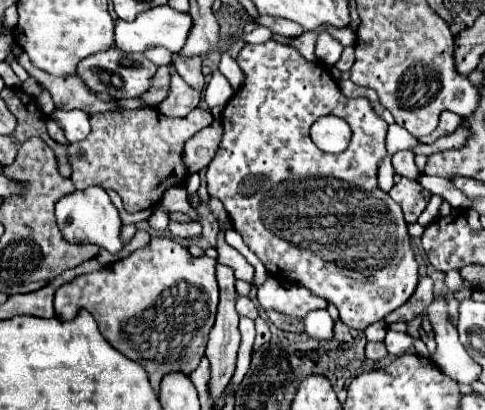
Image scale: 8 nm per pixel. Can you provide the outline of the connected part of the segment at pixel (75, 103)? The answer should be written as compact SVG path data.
M26 54L18 56L18 62L28 70L28 74L42 84L54 98L56 108L60 110L84 110L88 114L96 114L96 112L116 112L122 110L122 106L114 100L100 100L94 92L88 90L88 86L84 86L84 82L80 82L78 76L66 76L66 78L58 78L52 76L36 66L32 66L30 58Z

